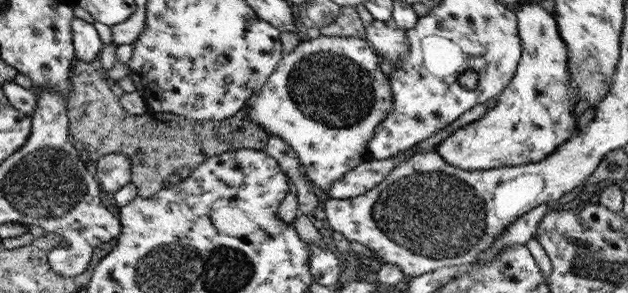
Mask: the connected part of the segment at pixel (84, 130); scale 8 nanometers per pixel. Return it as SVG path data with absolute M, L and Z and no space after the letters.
M75 56L70 66L70 87L65 106L71 142L78 141L85 146L90 162L110 153L125 155L131 165L128 183L135 186L136 196L141 198L157 193L163 181L183 166L191 170L220 153L240 149L263 151L267 144L265 129L257 128L257 124L253 126L253 122L245 118L245 110L241 109L230 118L217 122L189 121L150 109L141 116L131 116L119 105L117 96L111 93L111 83L90 63Z

